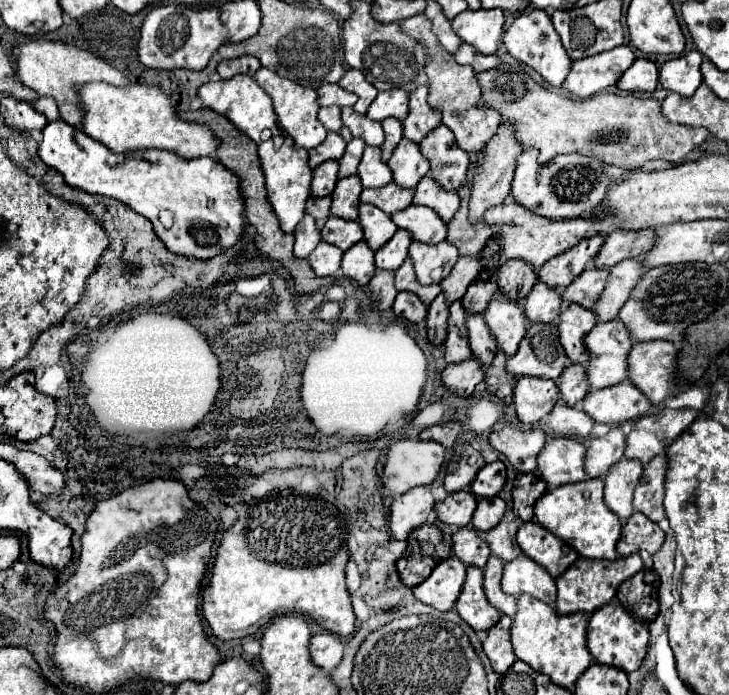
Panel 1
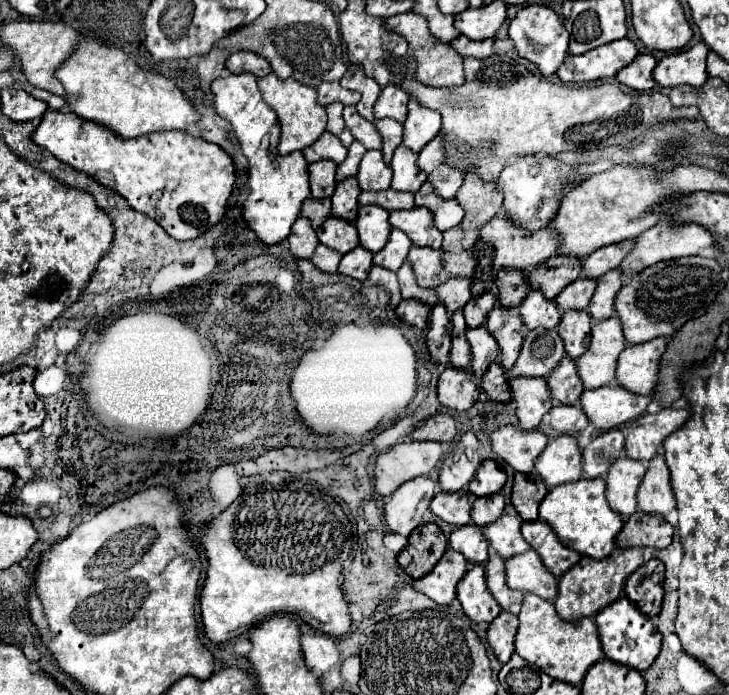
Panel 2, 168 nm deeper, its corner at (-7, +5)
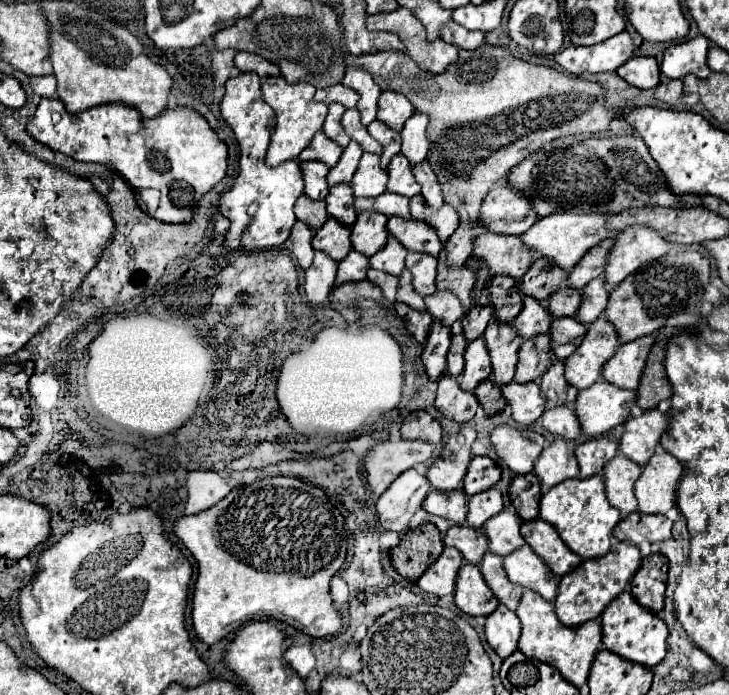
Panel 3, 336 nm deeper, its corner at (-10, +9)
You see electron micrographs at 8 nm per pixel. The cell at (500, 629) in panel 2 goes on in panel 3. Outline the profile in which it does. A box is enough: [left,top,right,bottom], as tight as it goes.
[484,604,520,660]

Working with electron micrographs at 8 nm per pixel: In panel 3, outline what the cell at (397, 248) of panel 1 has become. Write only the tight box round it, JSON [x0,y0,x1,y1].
[370,236,408,276]

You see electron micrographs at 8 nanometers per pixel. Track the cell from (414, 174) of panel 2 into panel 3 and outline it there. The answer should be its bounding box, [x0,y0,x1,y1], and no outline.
[386,154,420,198]

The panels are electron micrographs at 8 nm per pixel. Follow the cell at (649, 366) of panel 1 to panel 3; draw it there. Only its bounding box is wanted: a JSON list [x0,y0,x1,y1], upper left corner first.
[602,336,654,390]

